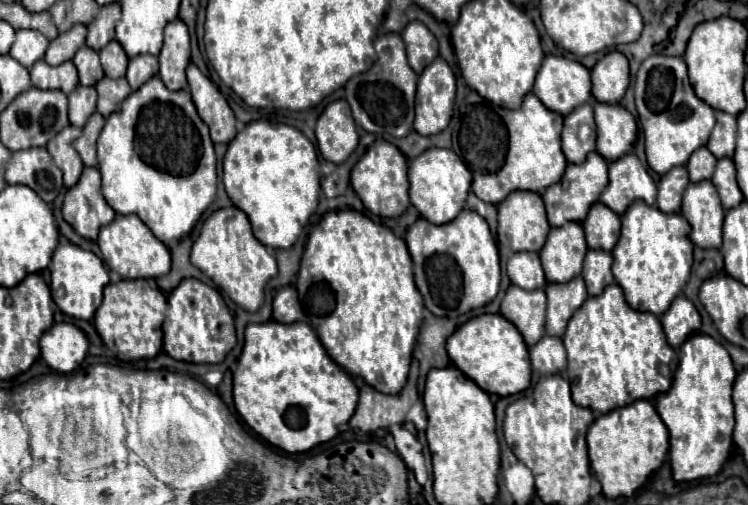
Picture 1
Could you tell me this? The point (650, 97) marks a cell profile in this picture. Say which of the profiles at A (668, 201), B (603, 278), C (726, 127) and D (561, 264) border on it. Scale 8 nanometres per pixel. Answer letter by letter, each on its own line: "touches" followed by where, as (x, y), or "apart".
A: touches (674, 167)
B: apart
C: touches (713, 127)
D: apart

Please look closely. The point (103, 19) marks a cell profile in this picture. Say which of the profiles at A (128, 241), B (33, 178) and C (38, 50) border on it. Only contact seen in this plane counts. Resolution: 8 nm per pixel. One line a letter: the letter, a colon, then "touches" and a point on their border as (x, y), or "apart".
A: apart
B: apart
C: apart

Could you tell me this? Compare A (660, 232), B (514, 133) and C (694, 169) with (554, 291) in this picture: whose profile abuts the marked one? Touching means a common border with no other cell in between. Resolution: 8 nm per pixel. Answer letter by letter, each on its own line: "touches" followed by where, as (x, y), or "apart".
A: apart
B: apart
C: apart

